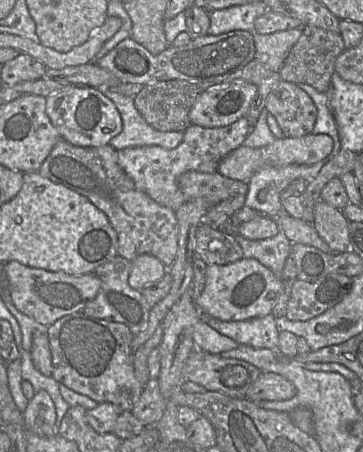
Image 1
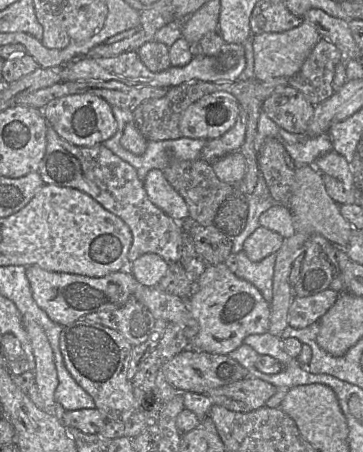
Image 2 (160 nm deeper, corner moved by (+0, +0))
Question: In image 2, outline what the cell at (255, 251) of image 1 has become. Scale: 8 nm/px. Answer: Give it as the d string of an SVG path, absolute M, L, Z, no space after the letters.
M243 250L236 256L238 260L236 276L253 284L265 301L271 304L276 253L268 255L259 262L250 261Z

